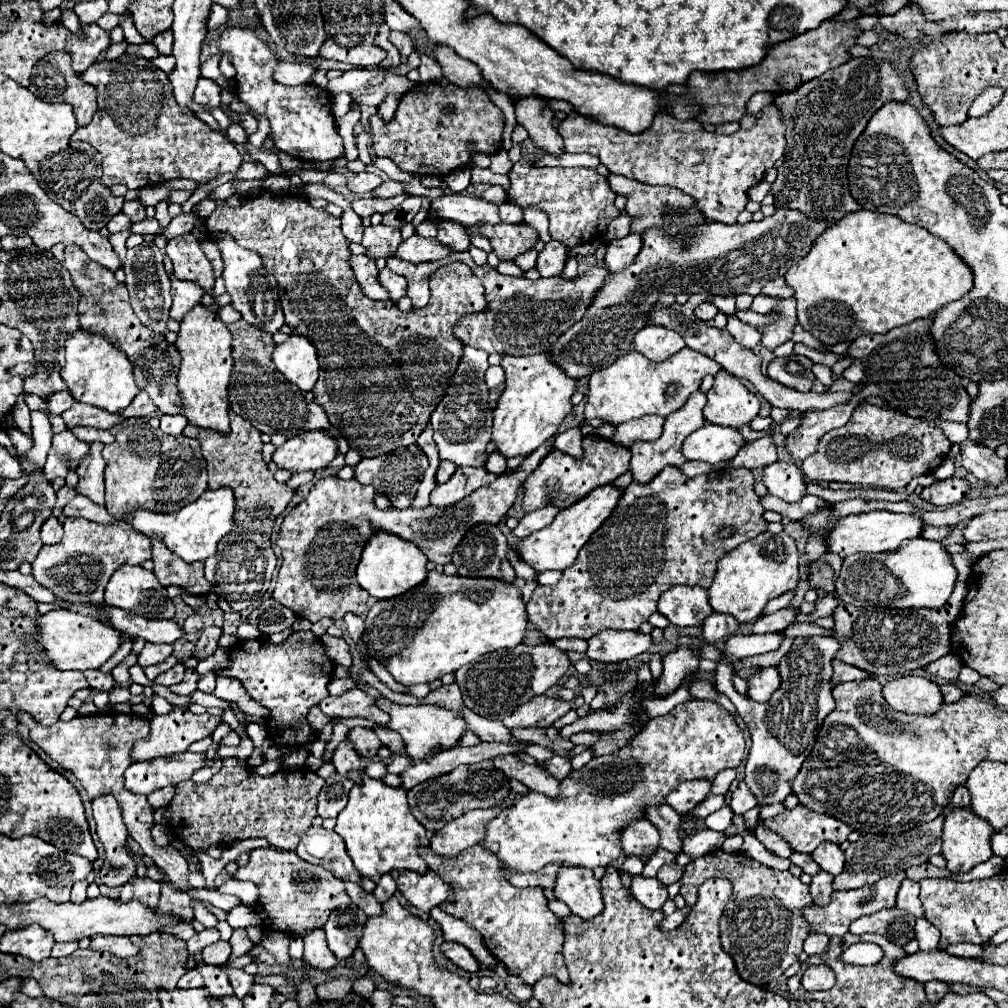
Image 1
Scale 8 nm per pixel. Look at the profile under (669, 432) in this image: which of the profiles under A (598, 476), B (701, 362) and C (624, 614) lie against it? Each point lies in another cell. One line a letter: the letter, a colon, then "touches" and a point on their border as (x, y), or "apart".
A: touches (630, 458)
B: touches (684, 404)
C: touches (655, 475)

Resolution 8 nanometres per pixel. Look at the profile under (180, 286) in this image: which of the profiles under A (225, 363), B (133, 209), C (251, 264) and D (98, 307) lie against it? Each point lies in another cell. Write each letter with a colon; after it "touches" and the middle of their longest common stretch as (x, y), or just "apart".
A: touches (188, 311)
B: apart
C: apart
D: apart

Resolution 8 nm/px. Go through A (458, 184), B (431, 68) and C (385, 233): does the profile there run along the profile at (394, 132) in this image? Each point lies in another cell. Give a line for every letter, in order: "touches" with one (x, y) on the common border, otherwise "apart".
A: touches (455, 169)
B: touches (429, 82)
C: apart

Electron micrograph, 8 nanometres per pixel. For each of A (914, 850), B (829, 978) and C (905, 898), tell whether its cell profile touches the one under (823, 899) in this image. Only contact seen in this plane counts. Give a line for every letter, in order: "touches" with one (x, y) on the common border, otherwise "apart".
A: touches (831, 884)
B: apart
C: apart

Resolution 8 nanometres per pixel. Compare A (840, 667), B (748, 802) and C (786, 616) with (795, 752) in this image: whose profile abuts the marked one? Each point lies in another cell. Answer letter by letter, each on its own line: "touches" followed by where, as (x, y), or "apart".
A: touches (831, 673)
B: touches (751, 792)
C: touches (767, 632)

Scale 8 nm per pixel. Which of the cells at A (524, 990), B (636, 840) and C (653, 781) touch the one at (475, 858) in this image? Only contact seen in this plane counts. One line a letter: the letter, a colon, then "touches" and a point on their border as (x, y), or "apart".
A: touches (522, 978)
B: apart
C: touches (494, 854)

